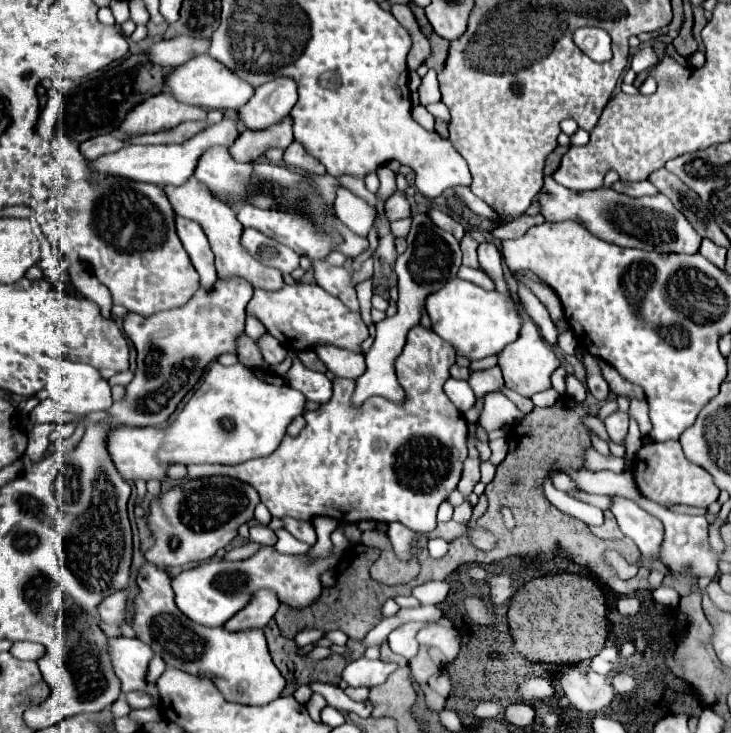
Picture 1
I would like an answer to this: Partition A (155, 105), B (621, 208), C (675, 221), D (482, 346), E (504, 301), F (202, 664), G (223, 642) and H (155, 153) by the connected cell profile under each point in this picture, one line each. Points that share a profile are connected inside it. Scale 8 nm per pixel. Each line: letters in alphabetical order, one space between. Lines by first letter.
A
B C
D E
F G
H

